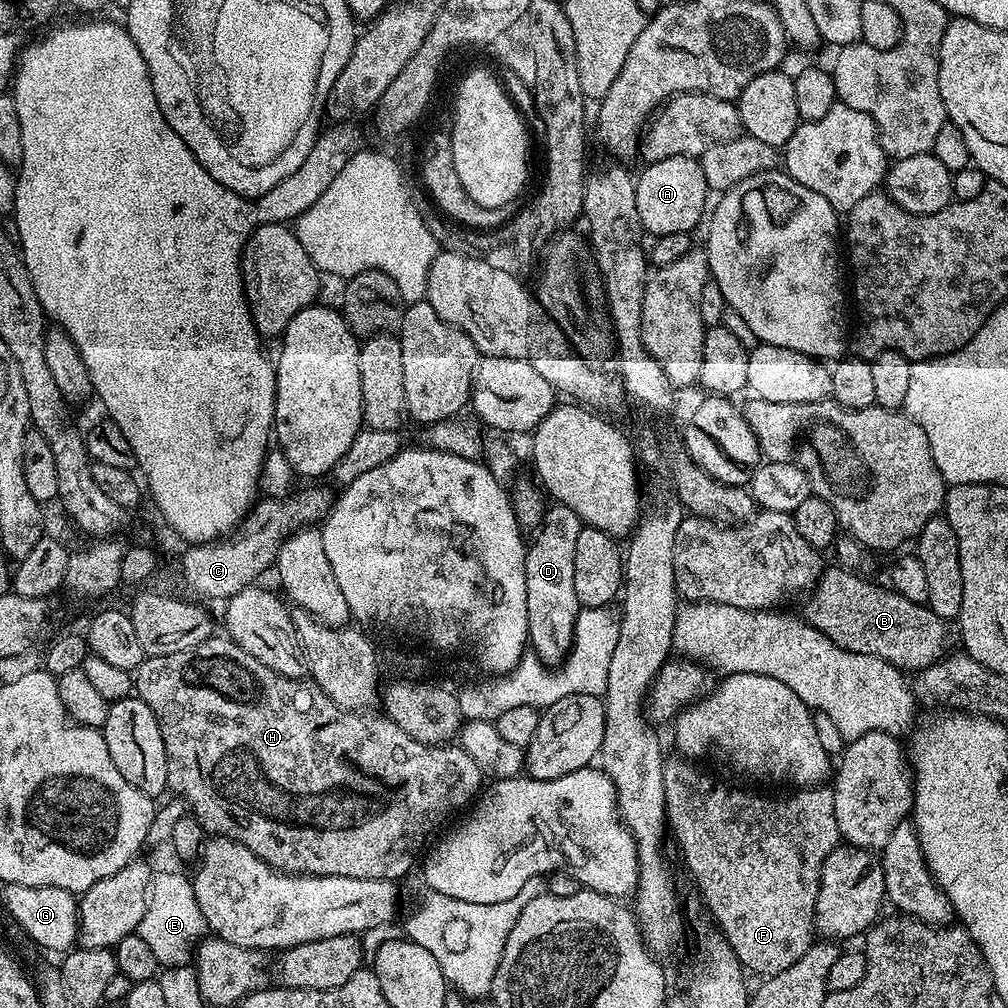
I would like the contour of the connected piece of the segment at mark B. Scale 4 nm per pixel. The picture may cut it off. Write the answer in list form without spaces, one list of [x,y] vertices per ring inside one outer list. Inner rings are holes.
[[[828,566],[820,573],[808,598],[803,619],[822,630],[830,642],[854,654],[877,656],[901,670],[929,668],[949,655],[952,636],[954,640],[949,621],[938,618],[925,605],[902,598],[891,587],[879,588],[844,568]]]

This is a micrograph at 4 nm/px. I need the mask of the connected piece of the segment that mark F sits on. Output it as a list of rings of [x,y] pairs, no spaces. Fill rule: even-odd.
[[[679,754],[665,759],[662,786],[671,835],[676,835],[684,864],[712,911],[715,927],[730,942],[741,965],[749,973],[761,972],[764,978],[773,976],[786,970],[786,966],[794,966],[814,942],[820,871],[830,850],[842,840],[838,818],[834,818],[834,794],[828,786],[804,786],[785,800],[775,800],[772,796],[755,796],[731,788],[700,768],[703,767]]]

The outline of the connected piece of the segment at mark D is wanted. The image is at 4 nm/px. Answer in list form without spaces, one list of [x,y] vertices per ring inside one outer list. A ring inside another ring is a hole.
[[[553,503],[545,511],[540,527],[535,529],[536,537],[530,540],[524,554],[528,643],[537,658],[549,666],[559,665],[568,656],[581,610],[578,594],[574,594],[574,549],[581,527],[574,510]]]

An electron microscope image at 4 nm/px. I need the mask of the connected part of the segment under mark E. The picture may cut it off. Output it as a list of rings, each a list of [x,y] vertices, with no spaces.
[[[170,870],[155,871],[149,888],[146,914],[143,915],[136,935],[149,943],[161,967],[183,967],[193,957],[193,946],[207,933],[205,918],[194,896],[191,879]]]

